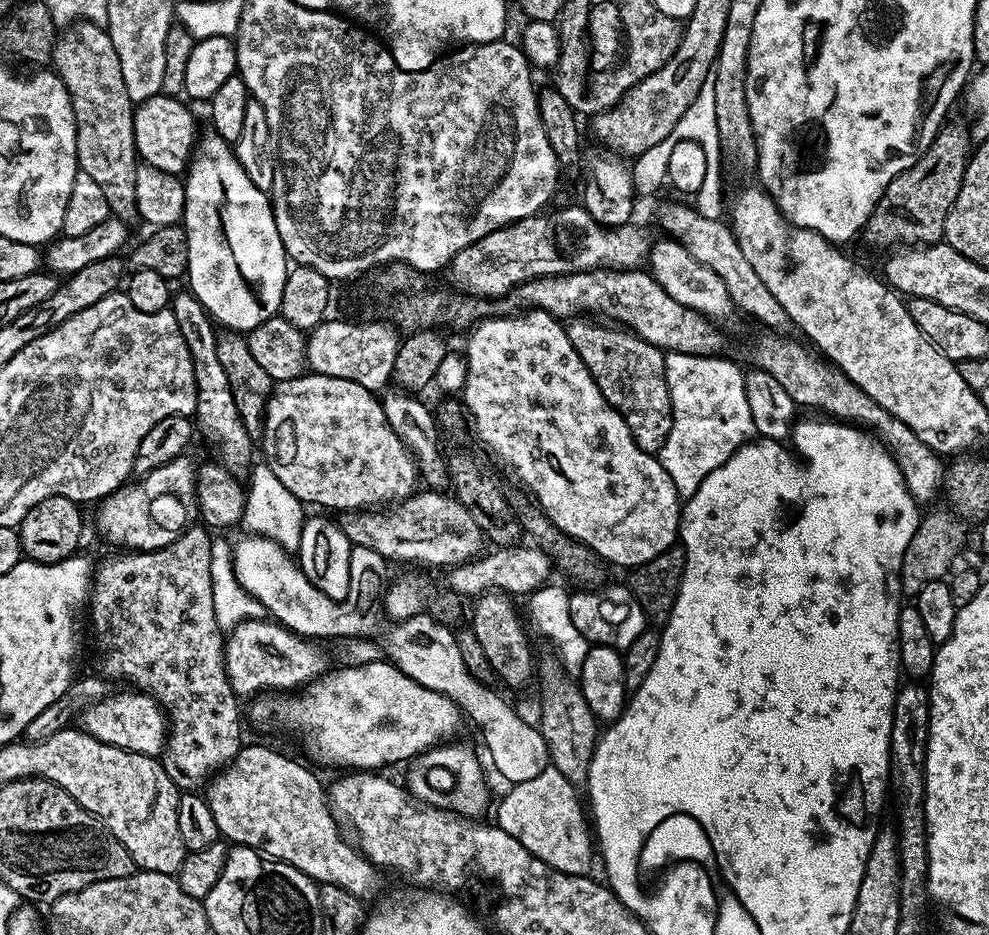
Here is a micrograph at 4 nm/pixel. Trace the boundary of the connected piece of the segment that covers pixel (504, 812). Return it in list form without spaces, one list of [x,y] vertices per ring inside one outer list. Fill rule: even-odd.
[[[549,766],[528,782],[522,782],[518,788],[508,790],[512,792],[501,798],[496,808],[495,823],[506,830],[506,834],[518,838],[518,842],[522,842],[530,854],[554,870],[571,876],[589,875],[593,871],[592,860],[594,864],[594,836],[581,797],[580,800],[576,797],[577,789],[566,778],[566,774]]]

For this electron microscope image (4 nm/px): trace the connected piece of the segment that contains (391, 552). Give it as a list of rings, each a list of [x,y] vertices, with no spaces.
[[[420,490],[399,501],[391,510],[346,512],[339,517],[338,523],[352,545],[374,550],[389,562],[405,560],[412,564],[417,560],[420,564],[433,564],[448,570],[477,559],[485,551],[486,541],[482,530],[478,530],[478,522],[470,518],[470,510],[466,510],[455,495],[444,494],[440,490]]]

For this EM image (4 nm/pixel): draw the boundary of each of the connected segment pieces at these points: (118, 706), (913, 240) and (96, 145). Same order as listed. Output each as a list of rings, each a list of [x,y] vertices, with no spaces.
[[[139,690],[131,691],[111,694],[105,700],[84,708],[83,731],[98,738],[98,742],[106,742],[110,746],[118,746],[122,750],[130,750],[143,756],[159,757],[168,743],[169,717],[153,696]]]
[[[945,123],[929,148],[920,153],[914,166],[898,174],[886,186],[882,198],[874,206],[866,225],[866,236],[880,244],[892,246],[927,246],[944,239],[946,214],[958,198],[964,168],[970,155],[970,132],[960,124]]]
[[[89,20],[73,22],[67,25],[67,27],[63,29],[62,35],[56,41],[50,64],[56,75],[62,78],[62,82],[68,87],[68,92],[72,96],[72,109],[74,110],[74,118],[76,119],[76,162],[79,171],[90,174],[90,178],[94,178],[94,182],[98,182],[98,186],[102,186],[102,194],[106,194],[108,211],[111,215],[119,216],[120,219],[125,222],[132,222],[132,219],[135,221],[138,213],[136,210],[134,182],[136,181],[138,157],[136,155],[136,143],[134,142],[134,122],[132,121],[134,102],[130,98],[130,94],[126,94],[126,82],[122,78],[122,62],[118,62],[118,50],[114,50],[114,42],[110,42],[110,34],[108,33],[107,27],[92,24]]]

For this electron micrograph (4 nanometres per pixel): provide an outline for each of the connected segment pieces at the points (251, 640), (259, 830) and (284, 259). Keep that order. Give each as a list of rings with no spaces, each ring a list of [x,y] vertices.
[[[271,619],[247,620],[231,629],[224,646],[224,669],[237,697],[288,694],[303,689],[329,671],[328,656],[319,643],[299,636]]]
[[[260,744],[241,747],[235,760],[211,781],[206,799],[225,841],[286,862],[320,884],[342,886],[342,890],[350,890],[361,902],[369,902],[379,894],[381,869],[370,863],[351,839],[344,840],[341,825],[328,805],[325,785],[320,785],[319,778],[306,765]]]
[[[216,131],[199,133],[186,169],[182,227],[190,246],[187,287],[196,295],[198,302],[202,302],[204,309],[221,329],[247,334],[279,313],[282,286],[288,277],[290,261],[278,234],[269,193],[258,190],[258,186],[250,182],[246,170],[242,170],[238,162],[233,145],[223,140]]]

